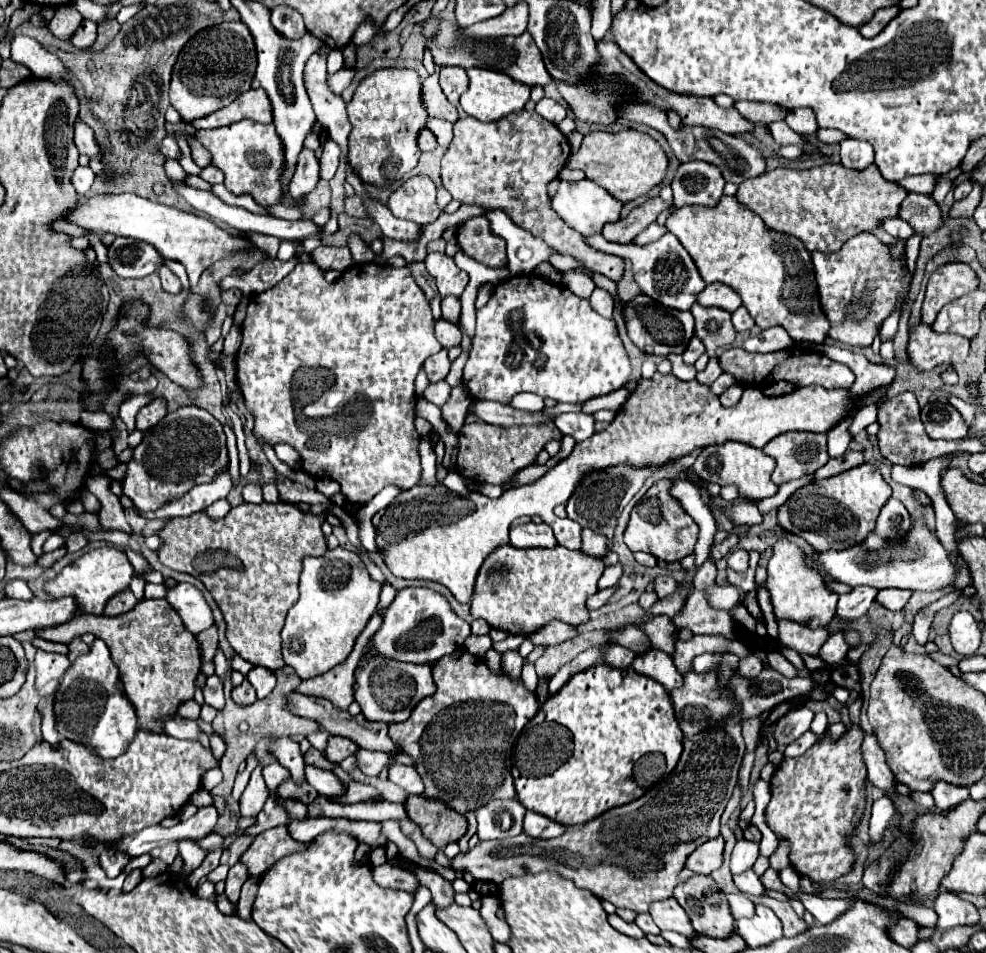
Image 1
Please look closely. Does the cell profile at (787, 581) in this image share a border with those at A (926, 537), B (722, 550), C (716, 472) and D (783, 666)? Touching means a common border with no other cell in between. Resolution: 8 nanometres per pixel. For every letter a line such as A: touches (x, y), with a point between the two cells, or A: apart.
A: touches (821, 571)
B: apart
C: apart
D: apart

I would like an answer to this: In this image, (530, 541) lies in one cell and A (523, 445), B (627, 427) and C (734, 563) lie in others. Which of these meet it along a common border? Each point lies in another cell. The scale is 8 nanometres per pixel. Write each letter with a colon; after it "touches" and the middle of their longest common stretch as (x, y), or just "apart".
A: apart
B: touches (553, 531)
C: apart

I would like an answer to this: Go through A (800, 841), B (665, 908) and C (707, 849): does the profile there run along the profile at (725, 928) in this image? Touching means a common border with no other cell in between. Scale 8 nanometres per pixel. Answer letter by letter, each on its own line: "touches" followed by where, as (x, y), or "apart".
A: apart
B: touches (685, 912)
C: touches (702, 873)

